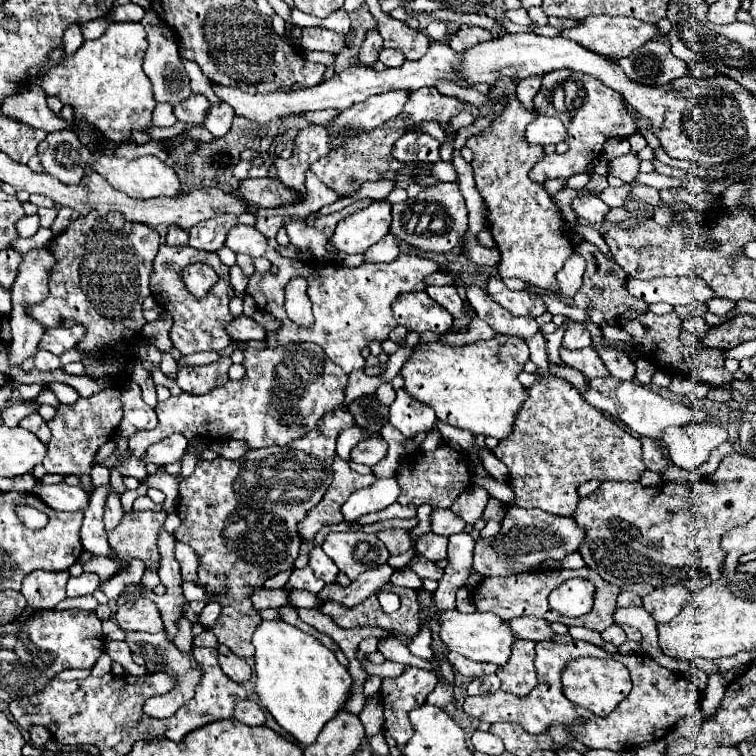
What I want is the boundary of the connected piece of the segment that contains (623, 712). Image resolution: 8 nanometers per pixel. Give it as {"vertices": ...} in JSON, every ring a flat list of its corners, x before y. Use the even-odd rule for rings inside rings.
{"vertices":[[541,641,535,645,535,667,539,683,537,687,525,695,517,697,513,693,505,693,503,689,497,689,487,695,467,697,463,701,465,713,477,717,479,721,497,723,517,723,521,725,529,735,541,735,547,733,553,725,563,725,575,741,581,741,589,749,611,749,619,751,619,747,633,747,643,741,655,741,665,737,665,733,685,715,693,715,701,705,701,693,695,685,691,685,683,675,669,671,665,667,659,667,657,661,653,661,649,655,621,655,613,653,611,657,615,661,621,661,631,671,633,689,623,699,615,711,607,717,599,717,591,713,589,709,581,709,577,705,571,705,571,701,561,693,561,675,567,669,567,663,581,657,609,657,601,647,595,647,585,641,571,641,571,643,555,643,555,641]]}

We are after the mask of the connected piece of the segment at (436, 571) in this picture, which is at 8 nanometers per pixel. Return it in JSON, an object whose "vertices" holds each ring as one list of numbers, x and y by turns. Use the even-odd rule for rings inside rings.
{"vertices":[[415,557,415,559,411,559,409,561,409,567,421,577,421,579,435,579,435,581,439,581,441,577,443,577,443,569,439,569,435,563,431,563,431,561,427,561,425,557]]}

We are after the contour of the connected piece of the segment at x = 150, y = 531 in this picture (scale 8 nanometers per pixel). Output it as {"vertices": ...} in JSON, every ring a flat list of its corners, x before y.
{"vertices":[[133,511,123,515,121,523,108,533,108,541,125,563,137,557,143,559,147,567,159,567,155,531,163,527,165,517,163,511]]}

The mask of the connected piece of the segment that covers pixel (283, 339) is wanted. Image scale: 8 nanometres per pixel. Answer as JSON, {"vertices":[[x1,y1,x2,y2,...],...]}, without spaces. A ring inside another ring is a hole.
{"vertices":[[235,225,227,233,225,245,235,253,247,253,251,257,267,257,277,273,255,273,247,285,247,293,255,299,257,309,273,315,281,321,281,327,265,337,265,345,269,349,283,347,289,343,311,341,325,349,329,359,337,363,343,371,351,373,355,369,363,369,365,359,361,357,361,349,365,349,371,341,385,341,389,331,397,327,393,319,391,305,403,293,425,291,425,277,435,273,439,265,431,259,419,255,401,253,391,263,363,263,359,267,343,267,337,261,293,261,281,257,275,249,269,247,267,237,249,225],[293,277,303,277,309,283,307,295,313,303,315,323,307,329,297,327,285,313,285,285]]}

